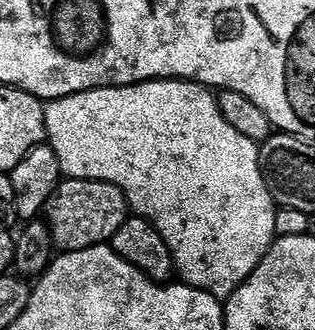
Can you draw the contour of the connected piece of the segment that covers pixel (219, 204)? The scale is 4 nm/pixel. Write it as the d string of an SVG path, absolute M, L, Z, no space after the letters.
M154 80L140 82L134 86L99 86L96 90L79 92L66 98L55 98L45 102L45 132L47 145L55 152L55 156L59 156L61 173L65 178L115 184L115 188L125 193L130 211L138 218L146 218L157 229L159 236L163 236L173 257L176 273L179 278L181 274L180 281L186 286L194 286L197 290L202 290L222 300L232 298L234 292L253 275L255 268L264 260L269 247L278 237L276 232L278 207L273 201L273 193L265 183L258 143L243 136L243 132L238 132L236 128L231 128L231 124L227 124L217 103L217 94L210 87L200 86L198 82Z

